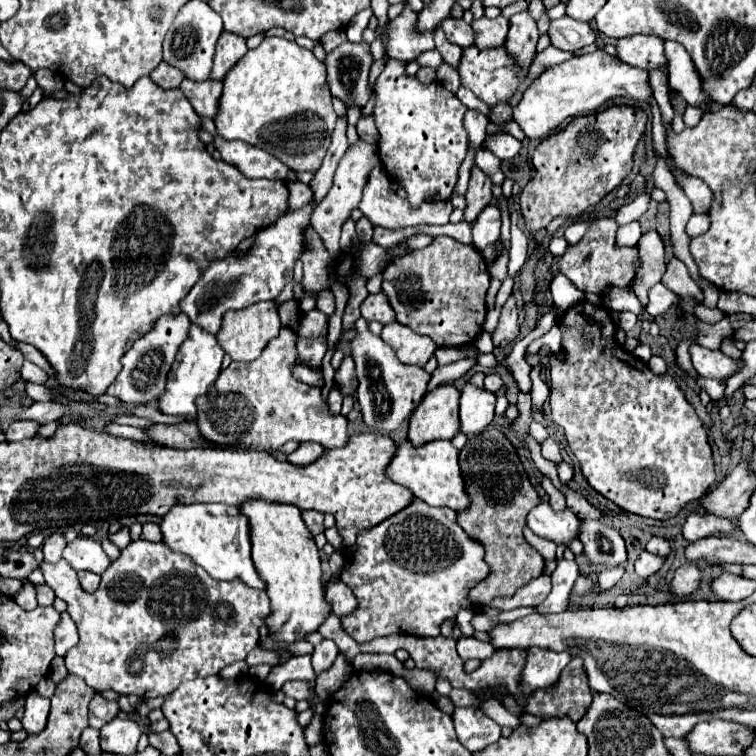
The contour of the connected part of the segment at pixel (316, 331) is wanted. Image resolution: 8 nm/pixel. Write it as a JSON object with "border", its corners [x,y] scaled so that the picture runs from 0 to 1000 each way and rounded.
{"border":[[[414,409],[398,419],[396,446],[422,446],[433,440],[433,417],[422,409]]]}

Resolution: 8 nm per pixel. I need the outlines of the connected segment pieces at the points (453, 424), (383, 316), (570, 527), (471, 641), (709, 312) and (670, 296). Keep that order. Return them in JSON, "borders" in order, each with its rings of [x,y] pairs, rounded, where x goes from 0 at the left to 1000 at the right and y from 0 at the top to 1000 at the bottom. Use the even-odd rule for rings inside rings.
{"borders":[[[[581,509],[567,517],[541,554],[541,586],[557,591],[575,581],[599,581],[607,573],[607,517]]],[[[499,388],[499,390],[483,393],[483,398],[478,401],[478,419],[483,425],[501,425],[512,430],[522,425],[522,411],[517,409],[509,388]]],[[[716,663],[702,673],[697,681],[697,694],[721,713],[729,713],[734,718],[753,721],[755,713],[766,708],[766,684],[755,676],[731,676],[724,663]]],[[[615,843],[615,845],[607,845],[604,848],[604,864],[612,874],[618,872],[647,872],[652,864],[655,864],[655,856],[649,851],[639,851],[639,848],[631,848],[628,843]]],[[[919,403],[917,414],[919,414],[919,419],[925,419],[927,425],[935,425],[935,427],[948,427],[948,425],[954,425],[959,419],[951,409],[938,409],[933,403]]],[[[869,374],[869,377],[864,377],[864,380],[858,382],[856,414],[858,414],[861,419],[869,419],[869,417],[885,411],[888,406],[896,406],[896,398],[898,398],[898,393],[896,393],[890,385],[885,385],[877,374]]]]}

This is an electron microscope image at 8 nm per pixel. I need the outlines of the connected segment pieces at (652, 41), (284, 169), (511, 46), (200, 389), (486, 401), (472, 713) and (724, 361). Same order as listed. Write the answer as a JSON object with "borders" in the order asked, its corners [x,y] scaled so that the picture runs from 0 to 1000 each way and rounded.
{"borders":[[[[835,46],[816,54],[819,78],[829,86],[853,94],[882,94],[882,78],[877,73],[877,52],[861,46]]],[[[290,179],[284,181],[282,192],[292,202],[292,210],[298,216],[311,218],[329,237],[372,237],[372,239],[380,239],[382,221],[343,194],[335,194],[335,192],[321,189],[321,187],[300,187]]],[[[697,15],[679,20],[673,28],[676,28],[676,36],[668,54],[668,65],[681,78],[681,83],[687,83],[687,89],[700,89],[710,73],[708,67],[708,60],[713,52],[710,30],[708,25],[700,22]]],[[[253,430],[250,435],[250,446],[242,451],[242,456],[234,464],[231,480],[224,491],[221,499],[221,515],[218,520],[210,525],[210,541],[218,549],[231,549],[231,552],[258,552],[261,549],[261,538],[258,538],[258,528],[263,522],[274,522],[276,509],[290,499],[292,491],[292,478],[295,478],[298,464],[290,459],[287,448],[282,440],[271,438],[263,430]]],[[[615,507],[610,515],[610,573],[636,573],[652,557],[655,520]]],[[[602,935],[597,951],[610,985],[623,996],[631,996],[644,985],[657,983],[657,978],[663,975],[663,959],[644,948],[636,935]]],[[[914,456],[911,470],[914,470],[914,480],[919,491],[935,501],[956,501],[980,488],[980,478],[970,478],[954,464],[940,464],[925,456]]]]}

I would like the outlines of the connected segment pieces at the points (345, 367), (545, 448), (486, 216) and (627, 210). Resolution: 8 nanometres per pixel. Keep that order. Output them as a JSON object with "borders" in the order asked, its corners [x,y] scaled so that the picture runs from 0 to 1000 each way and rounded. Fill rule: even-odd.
{"borders":[[[[456,472],[451,478],[451,485],[443,491],[443,507],[448,509],[448,517],[454,525],[470,522],[472,501],[470,501],[470,480],[464,478],[464,472]]],[[[726,578],[724,581],[724,586],[718,586],[716,589],[716,599],[718,599],[718,604],[724,607],[724,610],[729,610],[729,612],[734,612],[734,615],[739,615],[745,607],[742,607],[742,599],[739,599],[739,589]]],[[[644,271],[636,284],[631,287],[628,298],[626,298],[626,319],[628,327],[636,332],[644,324],[655,321],[660,316],[663,308],[663,282],[657,271]]],[[[856,255],[845,258],[840,266],[824,271],[824,274],[819,276],[816,292],[819,292],[819,295],[835,295],[835,292],[840,292],[840,290],[848,290],[848,284],[858,276],[858,266],[861,266],[861,261],[858,261]]]]}

